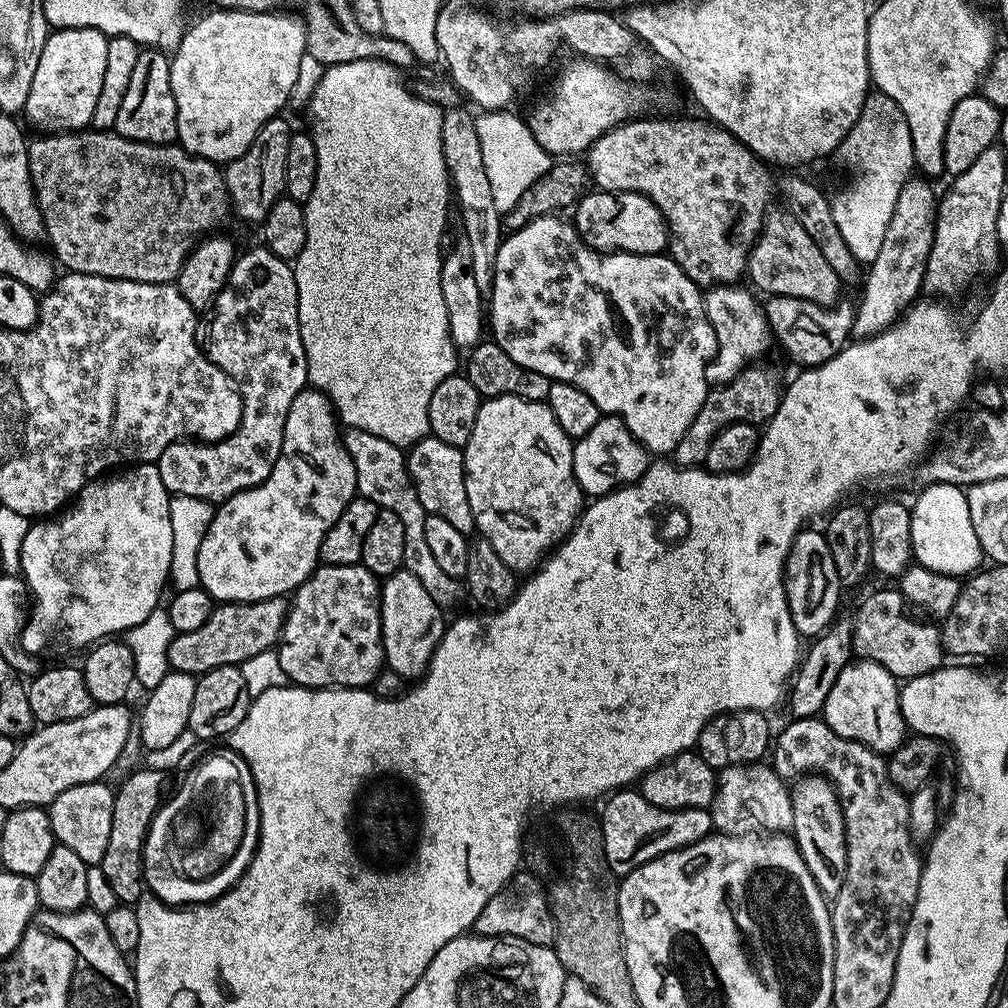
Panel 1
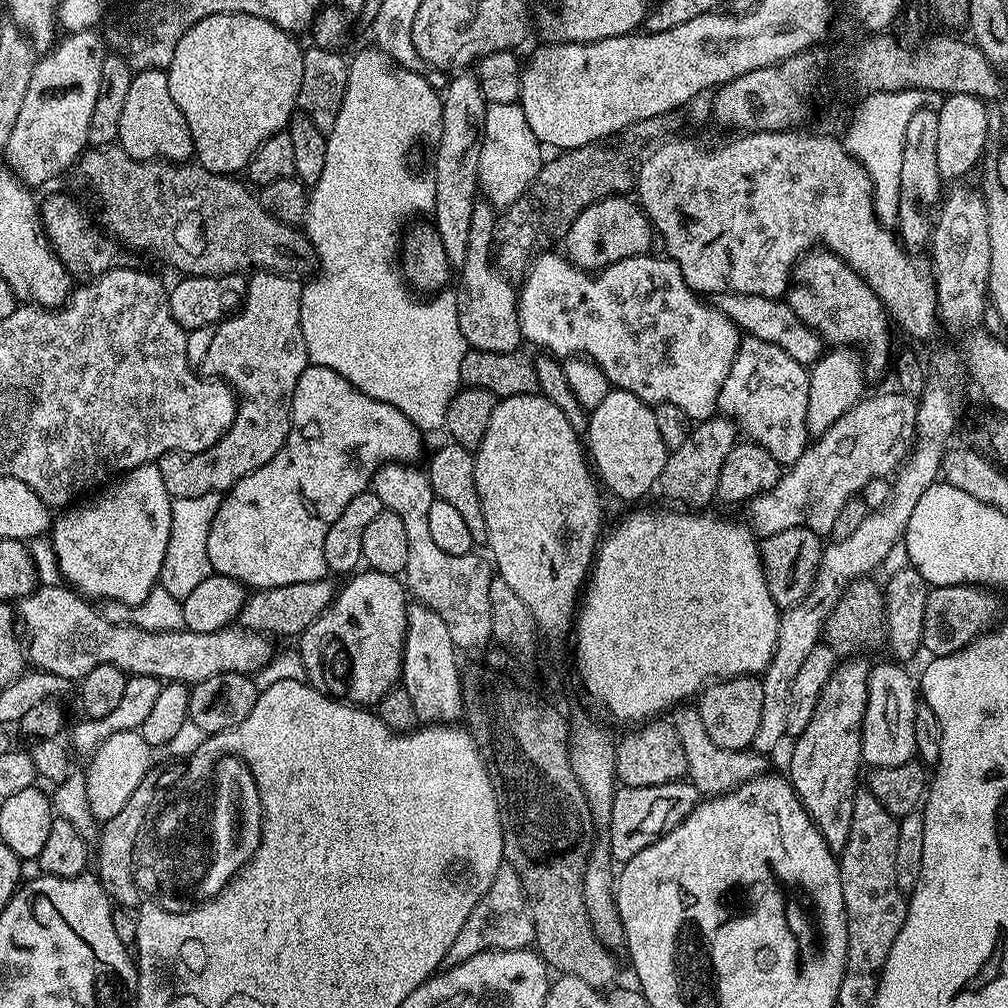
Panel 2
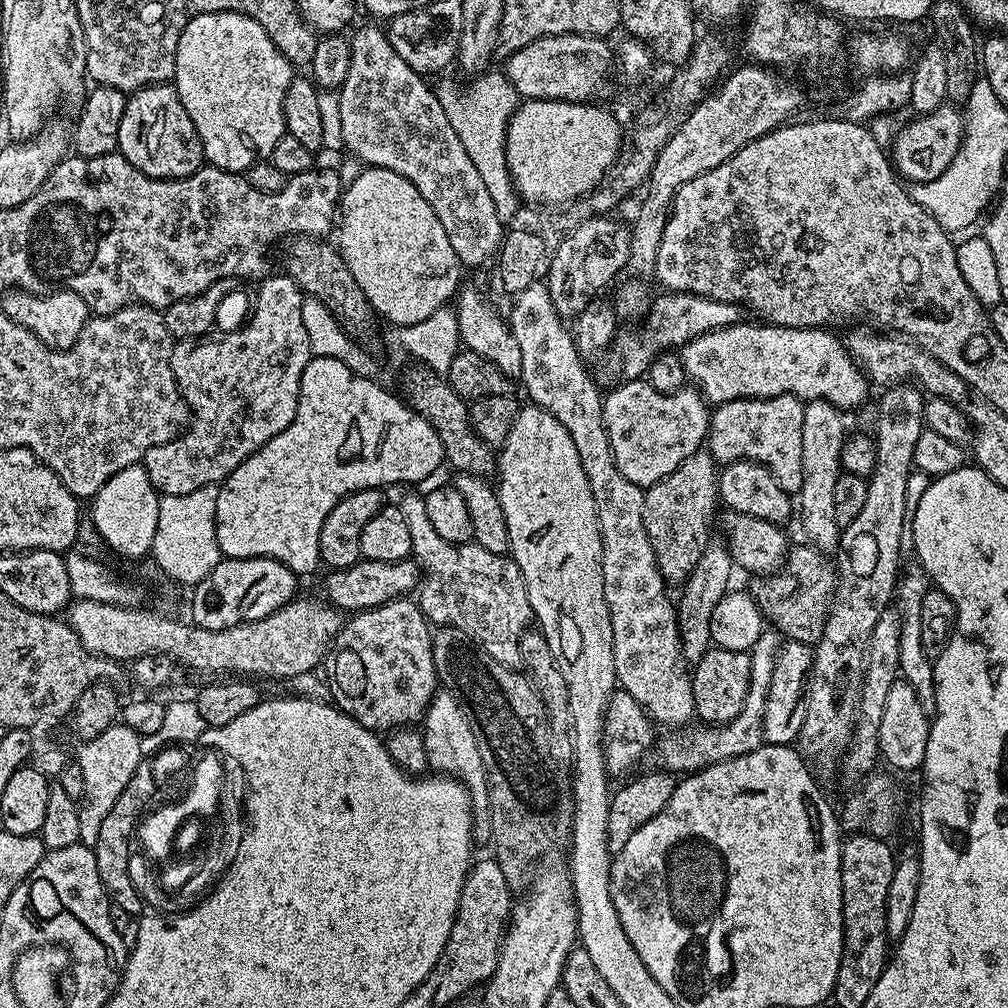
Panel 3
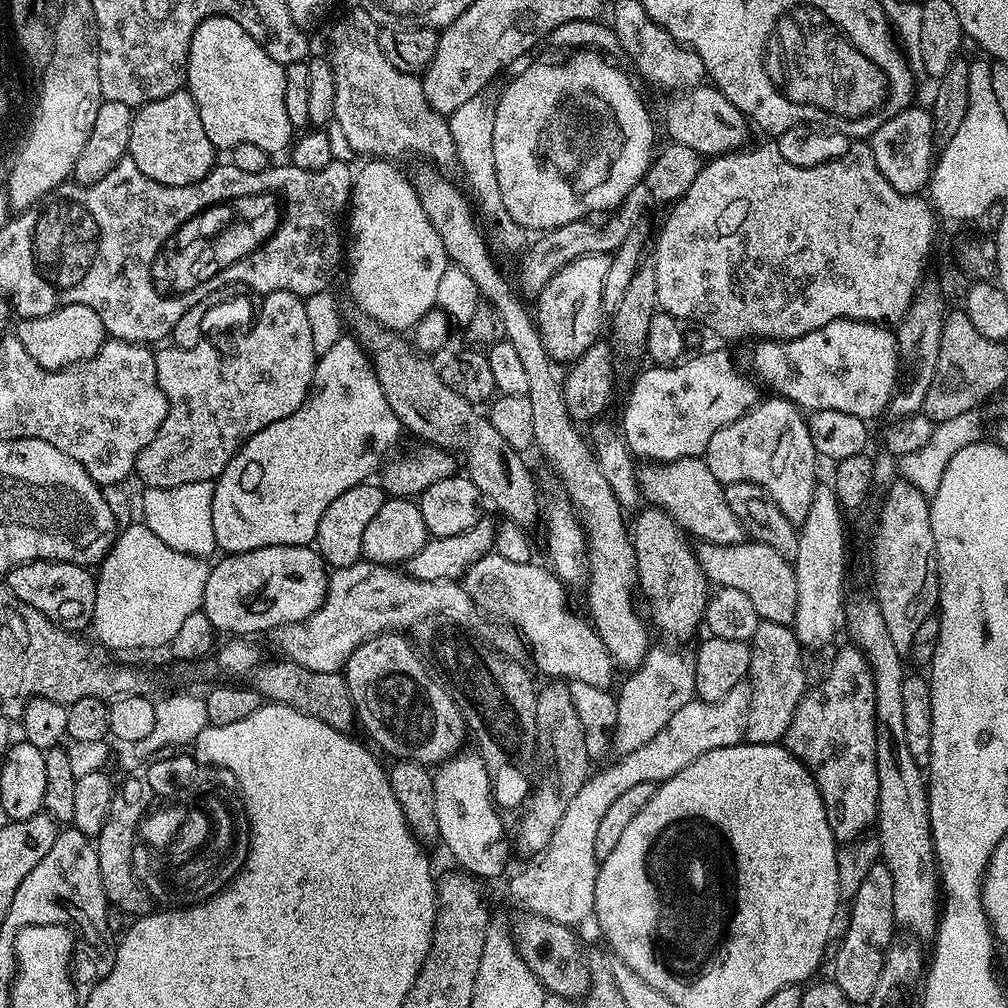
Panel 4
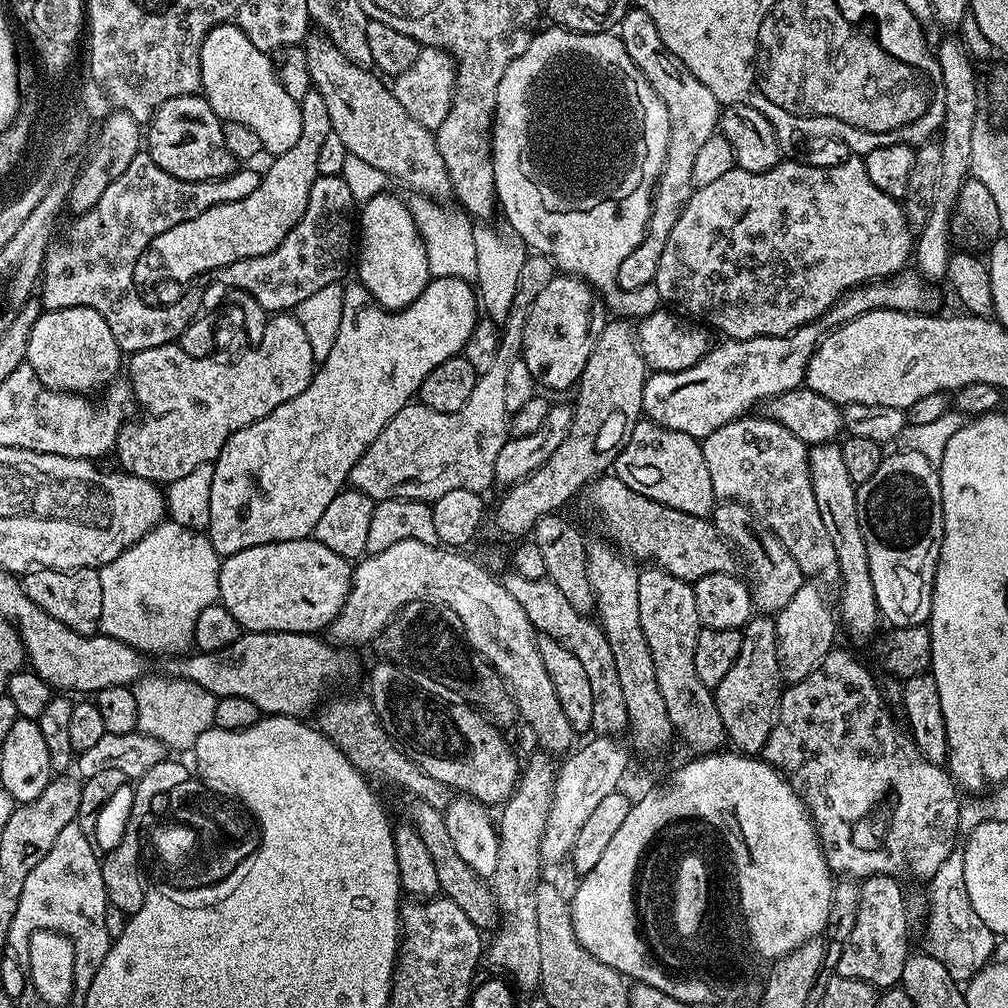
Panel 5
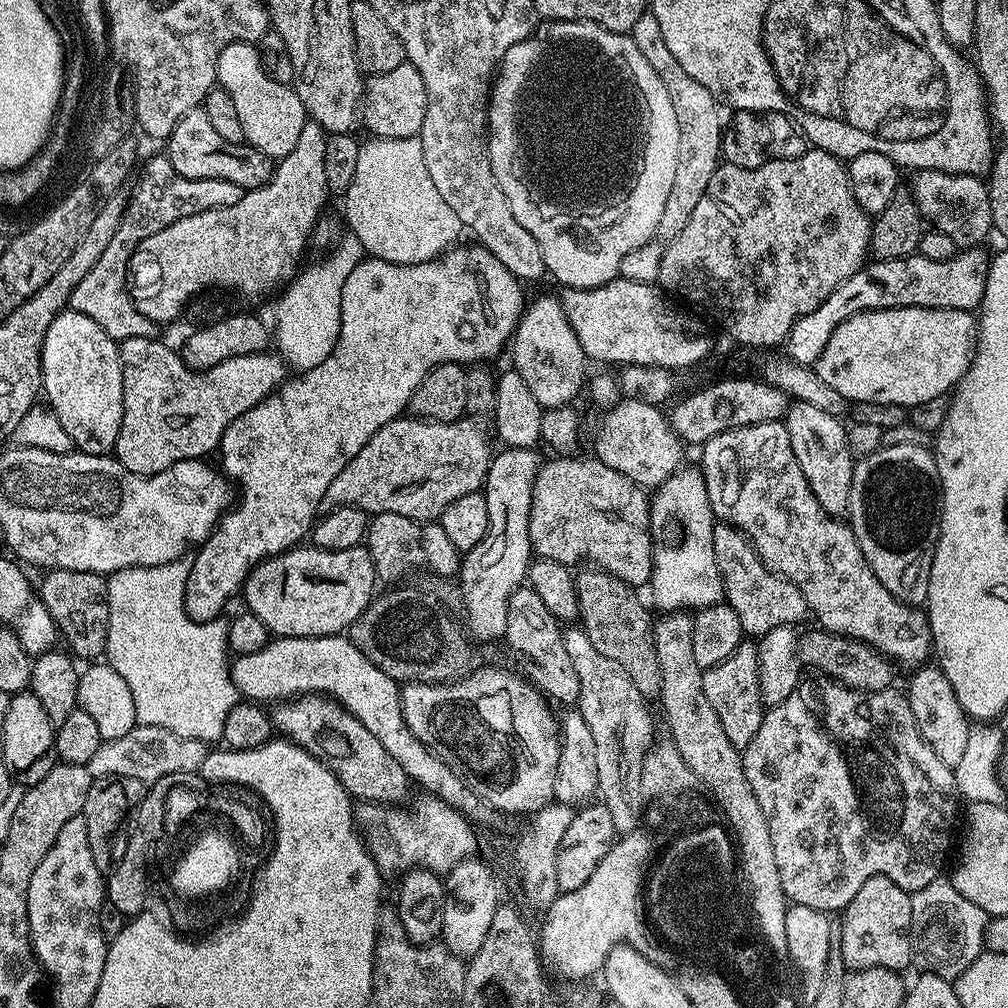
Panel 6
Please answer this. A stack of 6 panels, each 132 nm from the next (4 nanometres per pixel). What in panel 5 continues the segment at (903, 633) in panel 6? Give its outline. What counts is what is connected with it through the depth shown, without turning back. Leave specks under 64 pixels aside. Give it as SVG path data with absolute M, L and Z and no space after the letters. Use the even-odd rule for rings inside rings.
M752 414L714 430L714 434L704 439L702 447L717 501L737 500L746 505L775 534L778 542L790 550L805 577L821 581L835 581L839 577L834 545L818 514L818 502L814 502L808 465L809 445L794 438L794 434L777 420Z

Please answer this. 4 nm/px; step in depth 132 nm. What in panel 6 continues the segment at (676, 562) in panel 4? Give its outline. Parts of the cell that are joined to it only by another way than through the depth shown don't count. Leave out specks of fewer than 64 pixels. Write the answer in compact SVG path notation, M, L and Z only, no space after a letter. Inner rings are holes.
M677 610L661 617L661 620L657 619L653 623L652 641L658 654L658 703L664 707L664 720L668 723L667 735L690 770L707 783L710 795L722 802L726 815L731 816L732 826L736 826L743 845L746 872L754 888L754 908L760 928L772 928L772 924L776 924L776 932L786 932L789 901L782 888L778 862L774 862L774 846L770 846L770 826L766 826L766 814L762 814L762 806L758 806L758 798L754 798L754 790L750 790L750 782L746 782L741 749L730 746L730 738L726 738L722 722L718 722L718 714L714 714L714 709L702 690L704 669L694 659L692 616L687 611Z

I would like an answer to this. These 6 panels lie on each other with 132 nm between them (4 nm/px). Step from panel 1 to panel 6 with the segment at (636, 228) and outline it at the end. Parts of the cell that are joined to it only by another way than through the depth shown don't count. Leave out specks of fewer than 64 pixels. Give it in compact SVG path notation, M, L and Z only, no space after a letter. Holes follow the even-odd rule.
M544 296L533 304L531 301L525 307L510 341L511 367L518 374L522 374L526 386L530 386L530 391L534 393L534 398L538 398L543 409L572 404L575 396L579 392L581 395L585 387L586 353L578 342L578 336L574 334L559 299L552 297L551 300L550 297Z

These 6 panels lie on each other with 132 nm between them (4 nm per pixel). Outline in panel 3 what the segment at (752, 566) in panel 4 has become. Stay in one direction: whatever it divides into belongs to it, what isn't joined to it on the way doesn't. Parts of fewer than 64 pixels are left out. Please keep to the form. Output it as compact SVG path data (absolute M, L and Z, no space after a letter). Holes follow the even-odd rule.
M807 542L793 543L783 568L771 576L757 575L752 581L750 595L756 600L765 621L788 640L813 646L820 643L826 630L828 613L832 611L832 597L836 595L838 568L825 553Z

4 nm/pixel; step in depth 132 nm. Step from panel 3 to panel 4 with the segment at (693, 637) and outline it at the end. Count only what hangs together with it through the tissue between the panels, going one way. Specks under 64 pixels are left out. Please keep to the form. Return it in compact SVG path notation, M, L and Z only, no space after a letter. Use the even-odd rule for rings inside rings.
M672 644L649 647L646 658L638 667L627 673L616 698L616 729L612 731L613 749L623 754L646 746L686 702L696 696L696 653L690 647L675 648Z

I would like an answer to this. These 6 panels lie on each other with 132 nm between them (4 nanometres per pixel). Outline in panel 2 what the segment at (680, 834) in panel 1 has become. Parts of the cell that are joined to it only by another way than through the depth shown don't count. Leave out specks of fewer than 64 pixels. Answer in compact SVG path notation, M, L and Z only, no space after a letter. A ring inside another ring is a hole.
M671 780L662 786L617 787L614 794L614 810L610 810L610 822L606 829L612 859L623 862L634 858L638 850L646 850L660 836L678 826L696 809L702 797L691 782Z

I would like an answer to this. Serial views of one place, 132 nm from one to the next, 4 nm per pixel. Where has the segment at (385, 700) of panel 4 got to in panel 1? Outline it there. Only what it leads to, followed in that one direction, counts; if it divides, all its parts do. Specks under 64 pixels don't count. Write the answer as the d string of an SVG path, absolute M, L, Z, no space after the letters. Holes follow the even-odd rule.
M361 563L350 566L317 567L290 596L288 617L280 631L274 651L289 681L301 688L363 688L371 685L375 676L385 667L380 621L381 581Z

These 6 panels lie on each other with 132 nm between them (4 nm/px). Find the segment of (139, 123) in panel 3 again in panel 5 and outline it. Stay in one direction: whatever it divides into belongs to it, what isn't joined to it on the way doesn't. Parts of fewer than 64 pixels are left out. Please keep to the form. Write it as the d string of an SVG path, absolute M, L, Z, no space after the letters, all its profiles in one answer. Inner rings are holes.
M202 94L170 98L170 102L163 104L147 125L146 150L166 174L183 180L217 180L238 167L234 154L226 150L224 124Z

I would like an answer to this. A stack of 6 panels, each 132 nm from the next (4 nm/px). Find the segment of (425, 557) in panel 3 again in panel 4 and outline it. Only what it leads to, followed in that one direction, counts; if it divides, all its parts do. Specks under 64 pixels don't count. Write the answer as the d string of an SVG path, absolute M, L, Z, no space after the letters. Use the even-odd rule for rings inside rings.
M493 550L470 566L462 583L485 617L507 622L519 633L527 651L532 651L533 662L548 678L575 678L595 688L611 689L614 665L602 638L583 615L575 616L568 609L565 585L547 567L539 568L538 564L509 562Z

